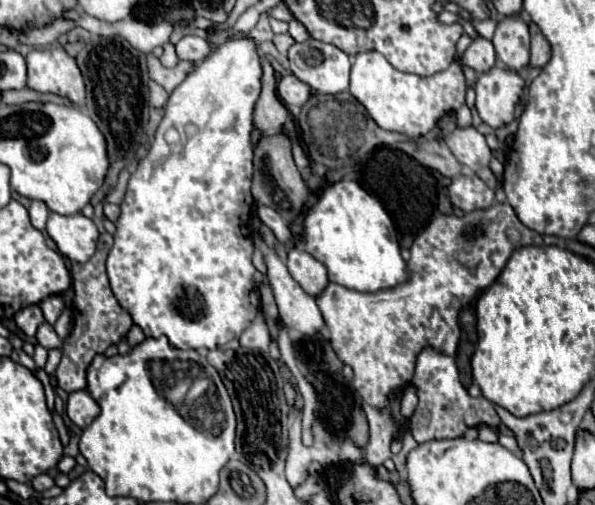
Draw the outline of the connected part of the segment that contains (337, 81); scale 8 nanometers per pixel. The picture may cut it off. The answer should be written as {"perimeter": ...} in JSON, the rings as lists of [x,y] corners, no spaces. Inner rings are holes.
{"perimeter":[[[313,38],[289,48],[291,72],[321,94],[339,94],[349,88],[351,60],[333,44]]]}

